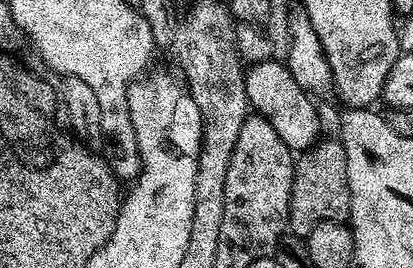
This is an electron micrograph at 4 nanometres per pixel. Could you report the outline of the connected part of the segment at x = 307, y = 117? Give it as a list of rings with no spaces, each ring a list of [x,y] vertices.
[[[258,59],[245,70],[246,94],[250,108],[268,123],[280,135],[280,139],[291,151],[305,151],[318,144],[322,133],[322,121],[318,118],[318,109],[314,106],[315,98],[301,89],[292,75],[292,71],[281,60]]]

